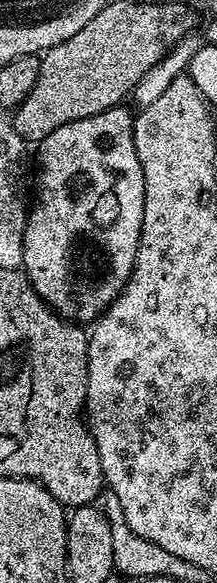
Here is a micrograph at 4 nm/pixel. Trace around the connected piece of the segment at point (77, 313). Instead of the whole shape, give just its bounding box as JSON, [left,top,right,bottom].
[22,106,144,326]

